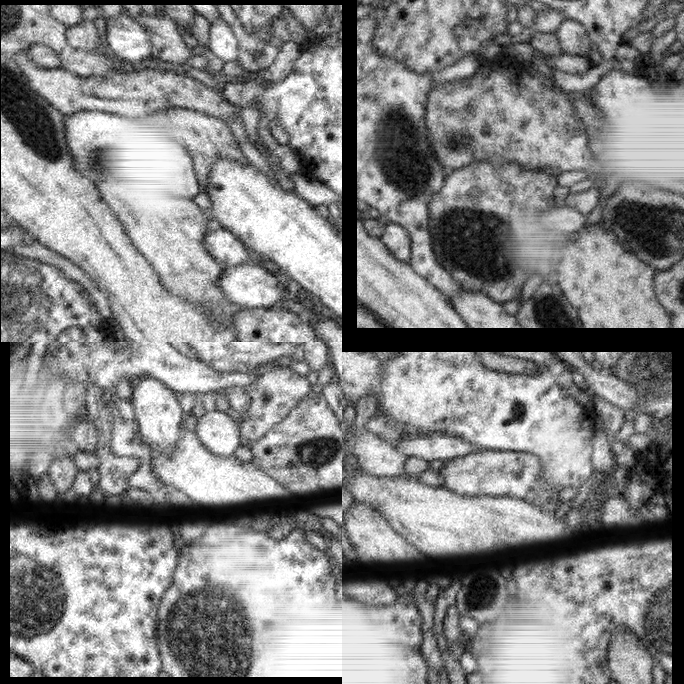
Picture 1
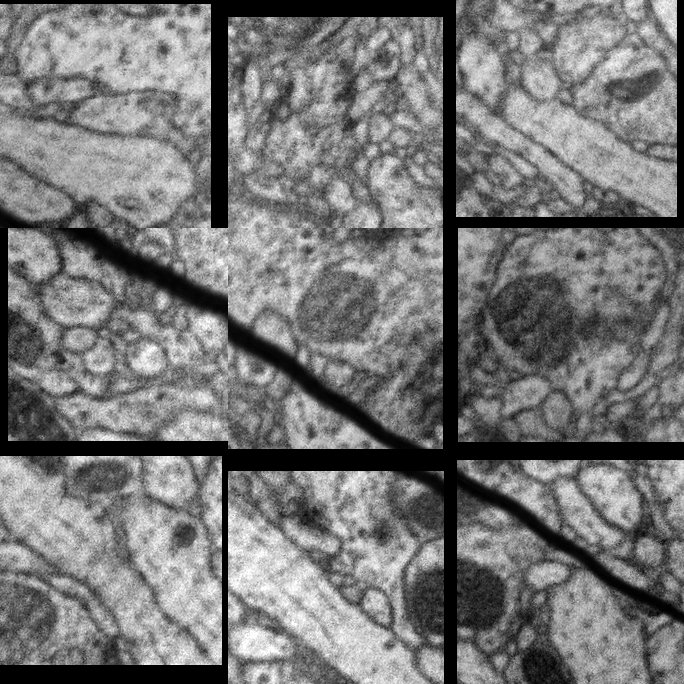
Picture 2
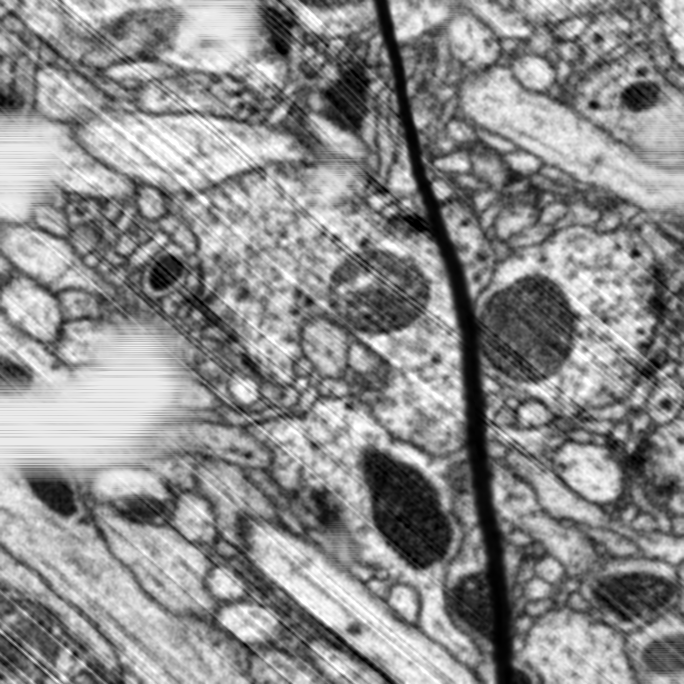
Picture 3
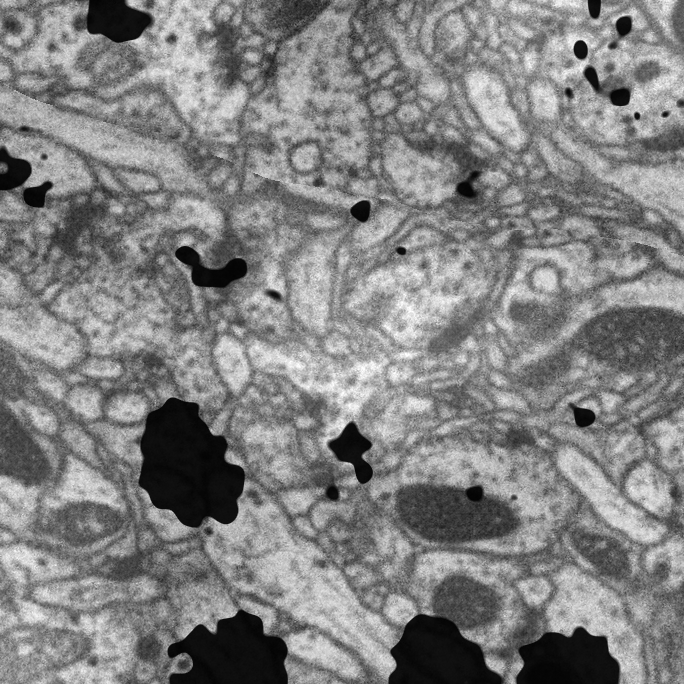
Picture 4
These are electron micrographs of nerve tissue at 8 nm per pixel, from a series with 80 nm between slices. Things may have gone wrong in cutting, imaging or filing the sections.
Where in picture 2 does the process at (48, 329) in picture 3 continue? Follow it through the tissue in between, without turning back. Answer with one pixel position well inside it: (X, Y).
(32, 252)

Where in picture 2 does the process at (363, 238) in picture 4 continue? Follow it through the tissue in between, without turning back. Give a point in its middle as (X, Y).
(362, 226)

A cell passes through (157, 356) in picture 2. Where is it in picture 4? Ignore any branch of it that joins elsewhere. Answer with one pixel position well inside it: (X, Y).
(123, 407)

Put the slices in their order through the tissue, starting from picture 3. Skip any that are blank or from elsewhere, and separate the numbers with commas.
3, 1, 2, 4

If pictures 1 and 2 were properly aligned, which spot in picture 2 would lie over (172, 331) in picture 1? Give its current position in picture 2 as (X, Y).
(171, 650)

